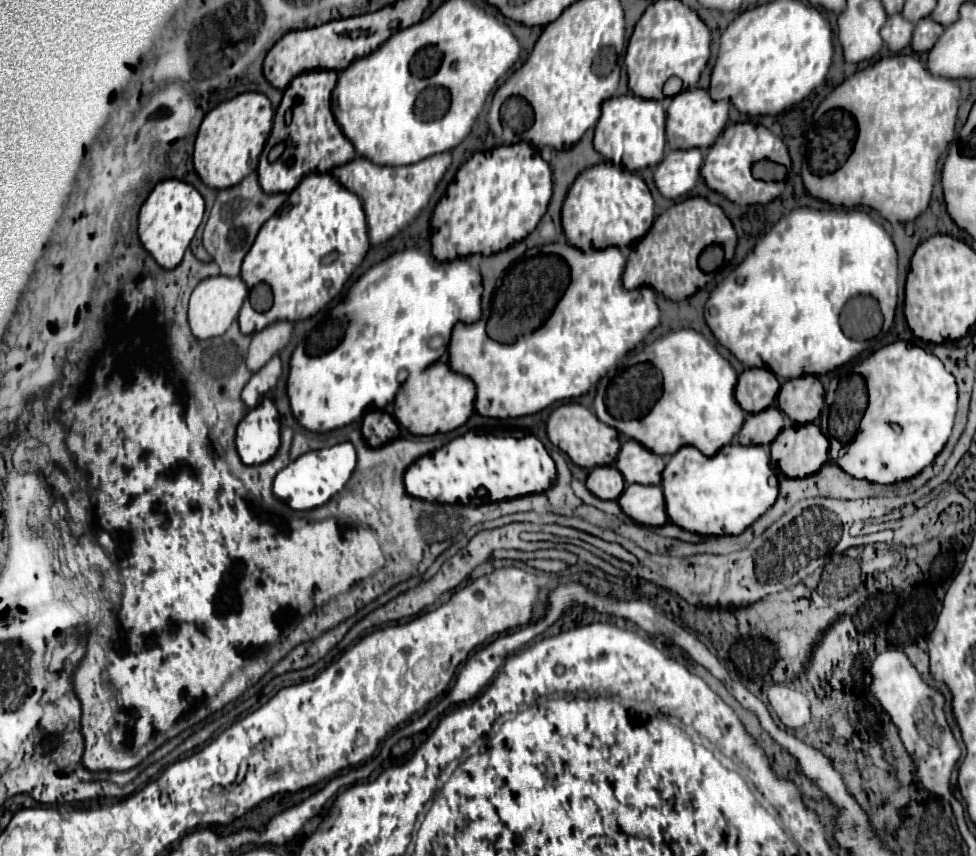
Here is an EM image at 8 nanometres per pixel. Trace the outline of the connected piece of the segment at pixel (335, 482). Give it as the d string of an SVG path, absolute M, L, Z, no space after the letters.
M351 442L335 444L331 448L313 450L299 456L295 462L285 466L273 482L273 492L279 500L287 502L293 510L311 510L323 506L333 494L337 494L345 482L351 478L357 464L357 454Z

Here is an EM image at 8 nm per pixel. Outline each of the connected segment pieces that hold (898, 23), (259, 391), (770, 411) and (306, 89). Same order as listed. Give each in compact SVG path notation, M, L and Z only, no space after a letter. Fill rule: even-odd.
M901 14L889 16L887 24L881 30L881 36L891 52L901 52L911 42L911 34L913 34L913 24L905 20Z
M273 356L269 360L269 364L265 364L265 368L261 368L261 372L255 372L251 376L251 380L247 382L247 386L243 388L243 402L249 406L249 408L255 408L263 398L265 394L277 384L281 376L281 360L279 356Z
M771 406L767 410L761 410L757 414L749 414L741 432L737 434L737 440L743 446L749 444L771 444L775 436L785 426L785 416L779 408Z
M313 70L303 72L301 76L293 78L283 94L283 104L275 112L275 124L269 140L269 148L277 142L285 142L285 152L277 162L267 162L267 156L261 158L259 164L259 184L265 192L277 194L285 192L289 194L303 176L311 172L331 172L333 168L347 164L355 156L353 144L347 140L347 136L337 126L333 114L331 114L331 92L337 82L337 72L329 70ZM291 110L291 122L285 122L285 114Z

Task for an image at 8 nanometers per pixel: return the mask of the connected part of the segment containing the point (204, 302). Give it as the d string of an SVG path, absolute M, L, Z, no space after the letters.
M215 276L215 278L205 278L203 282L199 282L189 302L189 326L193 336L199 340L207 340L207 338L225 334L231 322L237 318L247 294L249 294L249 288L245 288L245 282L239 276L237 278Z

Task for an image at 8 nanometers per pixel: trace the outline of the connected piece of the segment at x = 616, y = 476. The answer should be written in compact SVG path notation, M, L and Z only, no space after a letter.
M597 466L587 478L587 488L601 500L617 500L625 490L625 480L615 466Z

